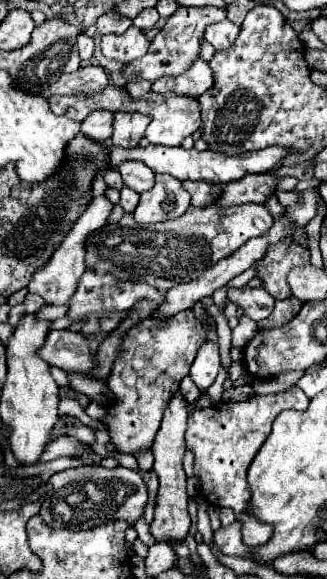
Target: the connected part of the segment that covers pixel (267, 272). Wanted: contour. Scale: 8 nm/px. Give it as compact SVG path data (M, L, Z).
M282 238L270 244L266 254L254 264L256 278L262 280L262 288L276 300L286 300L292 296L288 286L288 272L296 266L310 264L310 250L292 244L292 238Z

